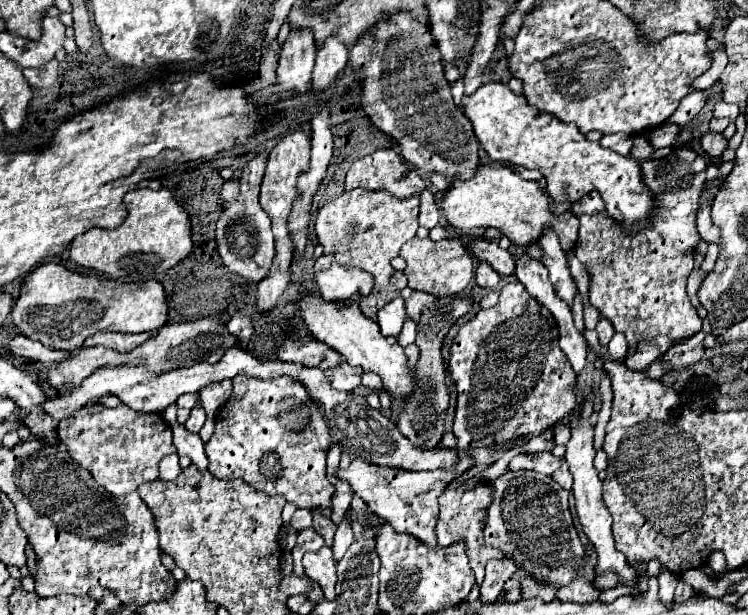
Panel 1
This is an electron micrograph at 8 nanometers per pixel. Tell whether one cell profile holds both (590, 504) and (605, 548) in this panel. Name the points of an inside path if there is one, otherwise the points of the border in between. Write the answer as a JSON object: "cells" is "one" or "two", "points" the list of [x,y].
{"cells":"one","points":[[602,525]]}

